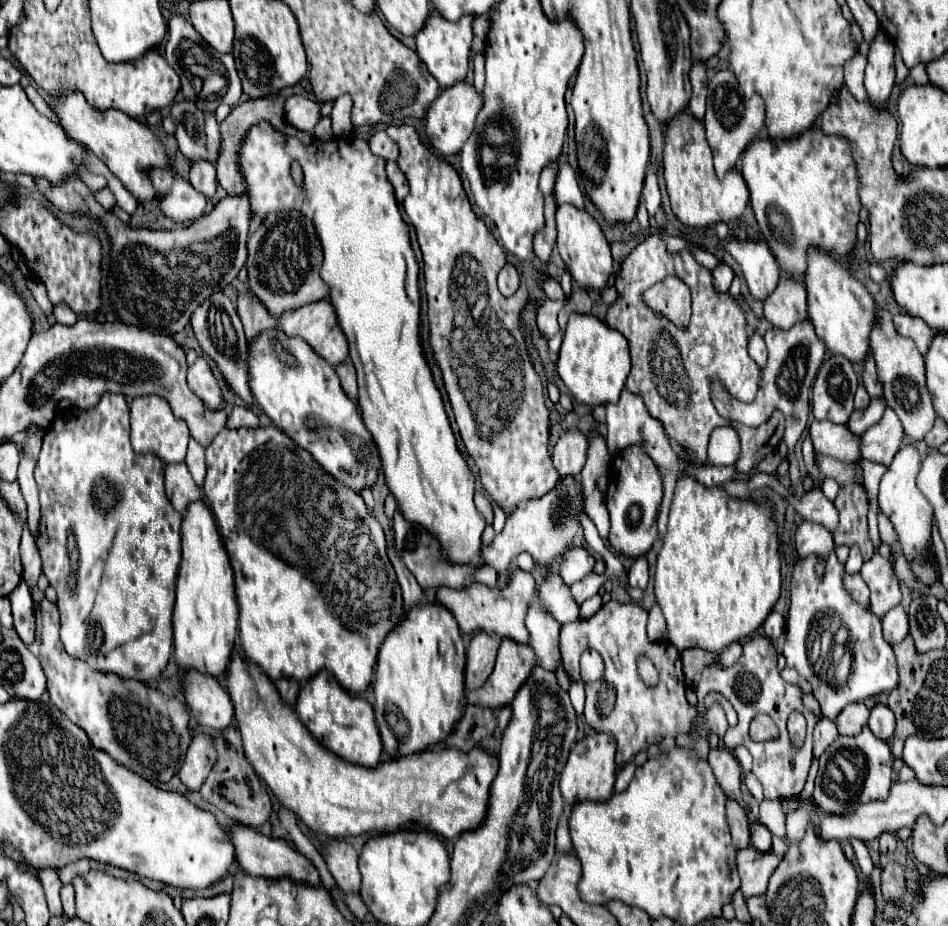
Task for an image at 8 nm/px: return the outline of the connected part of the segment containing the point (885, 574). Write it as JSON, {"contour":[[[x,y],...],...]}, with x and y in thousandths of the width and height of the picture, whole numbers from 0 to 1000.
{"contour":[[[926,595],[920,599],[918,606],[909,610],[907,621],[918,634],[918,656],[922,664],[930,666],[935,660],[939,660],[943,653],[949,651],[951,640],[947,634],[947,623],[943,619],[943,612]]]}

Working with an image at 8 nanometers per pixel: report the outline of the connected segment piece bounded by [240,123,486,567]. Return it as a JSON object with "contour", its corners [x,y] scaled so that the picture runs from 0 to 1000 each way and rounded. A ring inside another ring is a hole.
{"contour":[[[283,133],[268,135],[255,154],[253,178],[262,200],[262,215],[266,230],[278,237],[281,230],[312,226],[329,237],[340,260],[342,284],[340,301],[348,310],[348,323],[354,334],[357,349],[367,366],[369,388],[378,403],[378,437],[388,465],[392,468],[407,515],[407,524],[416,535],[424,558],[449,571],[464,589],[464,604],[479,610],[508,610],[508,573],[511,558],[500,545],[500,513],[481,483],[475,455],[470,450],[466,427],[458,416],[454,396],[445,383],[441,364],[443,349],[443,316],[441,316],[441,286],[435,275],[430,245],[422,234],[414,200],[405,189],[407,174],[392,167],[388,152],[365,148],[365,165],[357,161],[359,152],[348,152],[348,163],[342,165],[342,154],[333,152],[321,159],[310,148],[295,146]],[[314,174],[321,183],[321,202],[312,202],[306,191],[306,176]]]}

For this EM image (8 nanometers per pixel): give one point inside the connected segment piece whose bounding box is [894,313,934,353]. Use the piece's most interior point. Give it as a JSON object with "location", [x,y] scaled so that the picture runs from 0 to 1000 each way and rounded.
{"location":[955,350]}

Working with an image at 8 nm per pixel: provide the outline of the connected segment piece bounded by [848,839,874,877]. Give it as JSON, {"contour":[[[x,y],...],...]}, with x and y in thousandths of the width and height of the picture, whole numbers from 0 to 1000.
{"contour":[[[899,906],[899,908],[895,908],[899,915],[901,915],[901,921],[903,921],[903,925],[905,925],[905,932],[907,932],[907,938],[909,938],[909,943],[911,943],[911,947],[918,947],[918,943],[920,943],[920,928],[918,928],[918,923],[916,923],[916,917],[914,917],[914,913],[911,910],[907,910],[905,906]]]}

